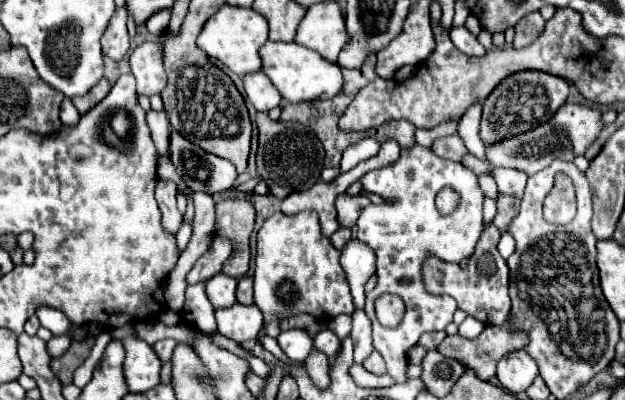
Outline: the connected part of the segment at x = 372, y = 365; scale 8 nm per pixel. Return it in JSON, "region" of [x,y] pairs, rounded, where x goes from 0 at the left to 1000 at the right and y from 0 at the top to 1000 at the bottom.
{"region":[[[602,875],[592,885],[589,900],[582,900],[579,915],[582,915],[589,930],[595,930],[595,935],[614,935],[614,930],[618,930],[614,900],[611,900],[611,890],[608,890]]]}

